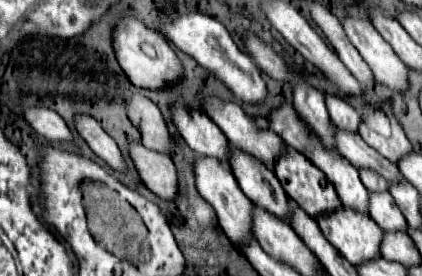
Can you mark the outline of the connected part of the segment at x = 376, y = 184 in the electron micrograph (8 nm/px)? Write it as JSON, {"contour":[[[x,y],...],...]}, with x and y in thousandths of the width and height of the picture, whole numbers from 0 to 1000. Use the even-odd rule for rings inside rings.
{"contour":[[[853,616],[853,652],[877,696],[919,696],[919,659],[882,616]]]}

